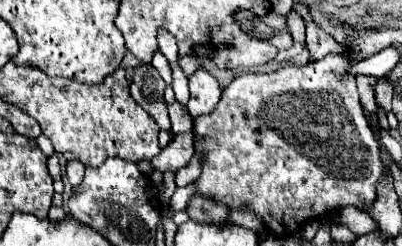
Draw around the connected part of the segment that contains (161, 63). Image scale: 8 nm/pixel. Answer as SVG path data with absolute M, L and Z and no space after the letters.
M156 53L154 59L152 59L152 65L156 67L156 71L164 77L164 81L170 85L172 83L172 71L170 71L170 65L168 65L168 59L162 55L162 53Z

